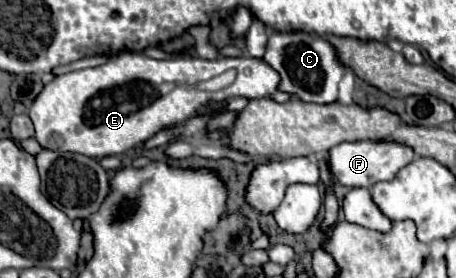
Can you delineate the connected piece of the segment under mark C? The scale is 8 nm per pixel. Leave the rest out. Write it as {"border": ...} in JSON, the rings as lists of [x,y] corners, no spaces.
{"border":[[[271,32],[265,62],[281,74],[279,90],[317,104],[331,104],[337,100],[337,84],[347,70],[341,62],[337,62],[333,46],[329,46],[325,38],[309,32]]]}

